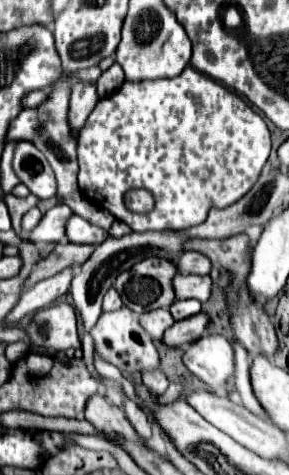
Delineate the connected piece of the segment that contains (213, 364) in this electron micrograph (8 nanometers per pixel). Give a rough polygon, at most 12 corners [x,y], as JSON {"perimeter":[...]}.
{"perimeter":[[223,335],[187,347],[183,363],[211,391],[233,377],[233,347]]}

